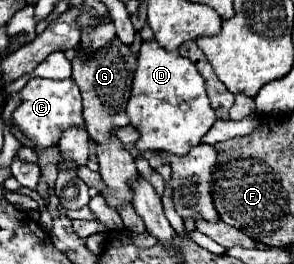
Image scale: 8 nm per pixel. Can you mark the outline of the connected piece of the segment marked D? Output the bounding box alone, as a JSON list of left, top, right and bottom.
[127,41,217,155]

